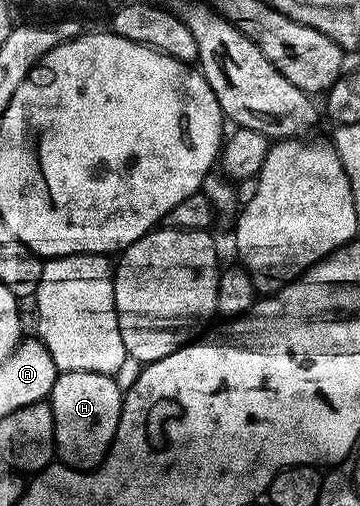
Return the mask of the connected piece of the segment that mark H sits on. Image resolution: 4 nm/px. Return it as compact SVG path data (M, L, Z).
M63 371L59 374L48 402L54 418L56 455L65 466L94 469L109 455L122 412L124 391L121 386L118 388L118 384L115 376L104 373Z

